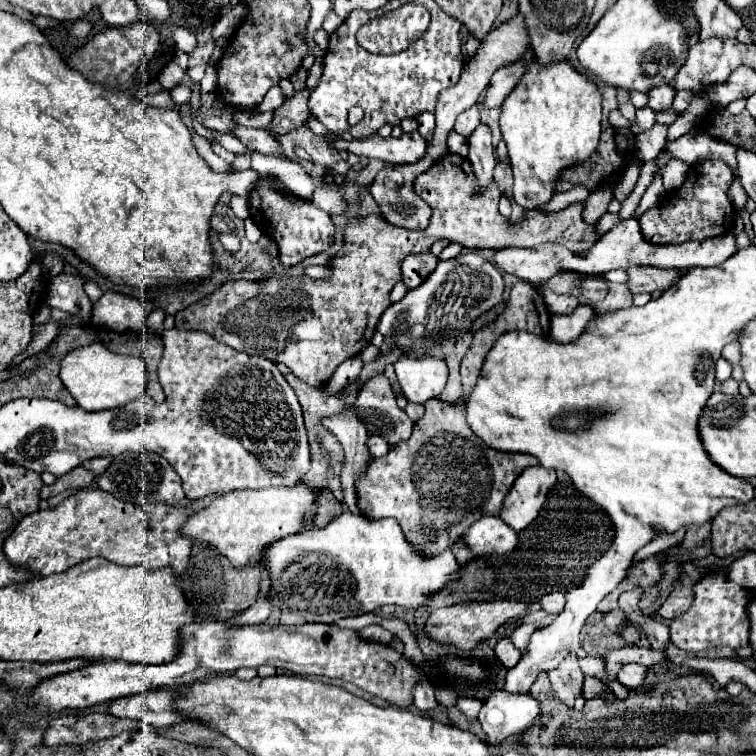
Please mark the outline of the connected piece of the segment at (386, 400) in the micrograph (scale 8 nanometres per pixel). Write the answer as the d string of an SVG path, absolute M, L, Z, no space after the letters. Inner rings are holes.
M376 374L362 386L356 398L356 410L368 434L382 436L388 444L408 440L412 434L414 422L398 408L392 386L384 374Z

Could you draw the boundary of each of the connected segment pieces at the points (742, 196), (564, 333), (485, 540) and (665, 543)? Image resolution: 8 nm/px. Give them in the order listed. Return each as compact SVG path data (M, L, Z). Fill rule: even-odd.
M738 176L732 178L732 184L730 184L730 188L728 188L728 198L732 200L732 204L734 204L736 208L742 208L742 206L746 204L746 200L748 200L744 188L742 188L740 182L738 182Z
M578 306L570 316L552 316L550 336L560 342L572 342L584 332L584 326L592 320L592 316L594 310L590 306Z
M484 516L468 528L464 534L464 544L470 548L474 556L488 554L506 554L514 550L514 530L506 526L496 516Z
M683 527L674 532L674 534L668 534L668 536L658 536L658 538L654 538L650 544L646 544L642 550L638 550L638 554L634 556L632 564L640 562L640 560L644 560L644 558L648 558L648 556L660 554L660 552L668 550L670 546L676 546L676 544L680 544L680 542L684 540L686 531L687 529Z

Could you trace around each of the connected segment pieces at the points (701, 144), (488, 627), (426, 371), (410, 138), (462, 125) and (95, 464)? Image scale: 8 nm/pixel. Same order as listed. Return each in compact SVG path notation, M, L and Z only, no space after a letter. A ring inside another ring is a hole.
M696 128L680 136L678 140L668 142L666 148L674 158L680 158L690 166L700 164L700 160L708 158L724 158L726 164L732 168L732 172L736 172L736 148L732 144L714 140L712 136L702 134Z
M462 602L458 606L432 610L424 624L424 630L428 638L432 638L438 644L450 644L462 650L472 650L478 642L490 638L504 622L512 618L522 619L528 608L528 602Z
M402 356L394 364L398 382L402 386L408 402L424 404L426 400L437 398L448 380L448 366L442 358L410 358Z
M410 132L402 134L400 138L388 138L388 140L374 134L364 140L342 142L342 150L354 152L358 156L378 158L390 164L412 164L424 156L426 140L420 136L420 132Z
M472 106L472 108L464 110L464 112L456 118L454 130L456 130L458 134L462 134L464 138L468 138L478 124L480 124L480 112L478 112L478 106Z
M92 458L88 462L84 462L82 466L86 466L90 472L94 472L96 476L100 476L106 470L106 464L110 464L112 458Z

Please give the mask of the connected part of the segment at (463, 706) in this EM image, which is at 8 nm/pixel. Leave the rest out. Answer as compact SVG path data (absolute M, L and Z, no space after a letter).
M460 698L458 700L458 708L464 712L464 716L472 718L472 721L478 720L478 714L482 707L480 700L474 700L474 698Z

